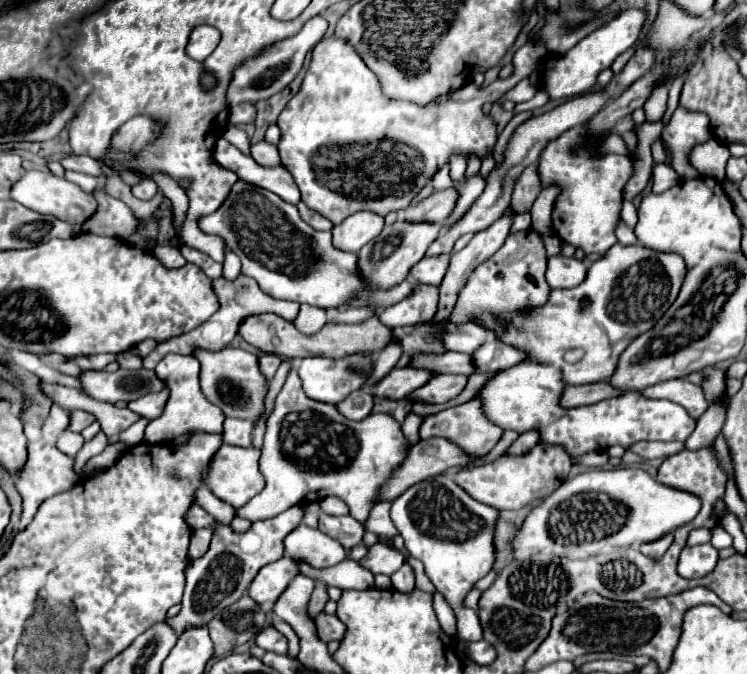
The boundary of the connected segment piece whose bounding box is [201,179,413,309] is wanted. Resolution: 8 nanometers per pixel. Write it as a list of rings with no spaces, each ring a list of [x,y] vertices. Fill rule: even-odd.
[[[241,179],[233,185],[223,205],[213,215],[207,215],[201,225],[205,233],[219,235],[225,241],[225,247],[239,255],[243,275],[253,277],[265,293],[277,299],[307,303],[321,309],[337,309],[345,301],[349,301],[351,307],[377,305],[379,309],[385,309],[405,299],[413,289],[409,281],[403,281],[389,291],[365,287],[357,275],[357,255],[337,251],[331,243],[331,233],[313,231],[313,227],[299,217],[295,205]],[[353,293],[357,295],[355,301],[351,301]]]

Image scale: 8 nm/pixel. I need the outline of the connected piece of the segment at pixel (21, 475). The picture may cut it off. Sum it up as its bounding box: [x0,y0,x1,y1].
[15,405,79,529]

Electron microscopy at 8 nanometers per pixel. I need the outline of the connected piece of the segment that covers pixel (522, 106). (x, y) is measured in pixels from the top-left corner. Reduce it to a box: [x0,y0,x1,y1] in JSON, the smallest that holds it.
[513,88,549,115]

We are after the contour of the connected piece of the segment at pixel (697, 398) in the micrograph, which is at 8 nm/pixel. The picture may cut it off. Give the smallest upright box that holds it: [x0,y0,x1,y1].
[643,379,709,419]

